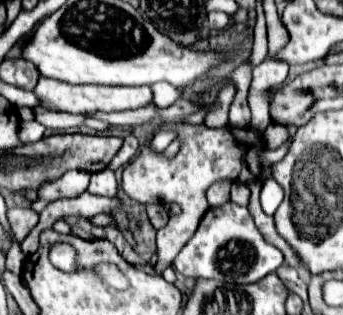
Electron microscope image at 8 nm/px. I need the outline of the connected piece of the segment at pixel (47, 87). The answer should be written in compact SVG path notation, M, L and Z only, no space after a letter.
M40 78L38 86L34 88L38 98L44 102L46 108L52 110L64 110L64 112L92 112L92 110L104 110L104 112L118 112L118 110L138 110L152 102L152 88L150 86L96 86L96 84L84 84L84 86L72 86L66 82Z

